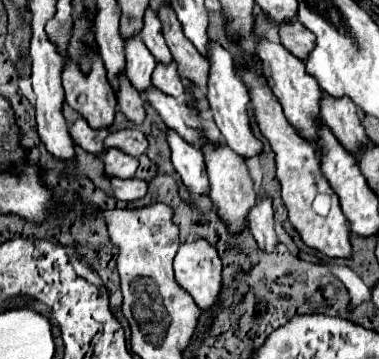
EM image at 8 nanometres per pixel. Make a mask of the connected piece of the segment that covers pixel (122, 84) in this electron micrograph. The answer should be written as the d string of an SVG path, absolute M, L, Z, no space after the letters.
M126 72L118 74L116 98L118 98L118 110L124 112L132 122L142 124L142 120L144 120L144 108L142 108L144 100L142 100L140 92L130 84Z

